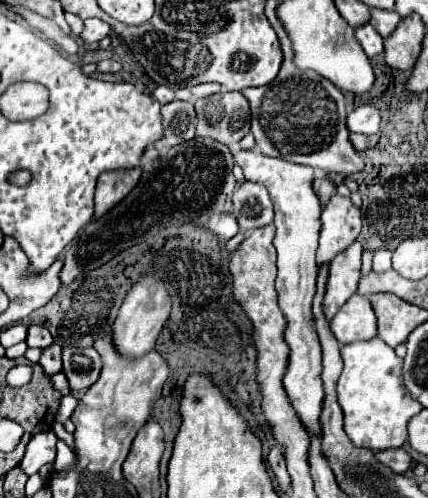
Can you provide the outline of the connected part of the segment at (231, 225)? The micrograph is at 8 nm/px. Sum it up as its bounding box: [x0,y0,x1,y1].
[207,215,239,239]

